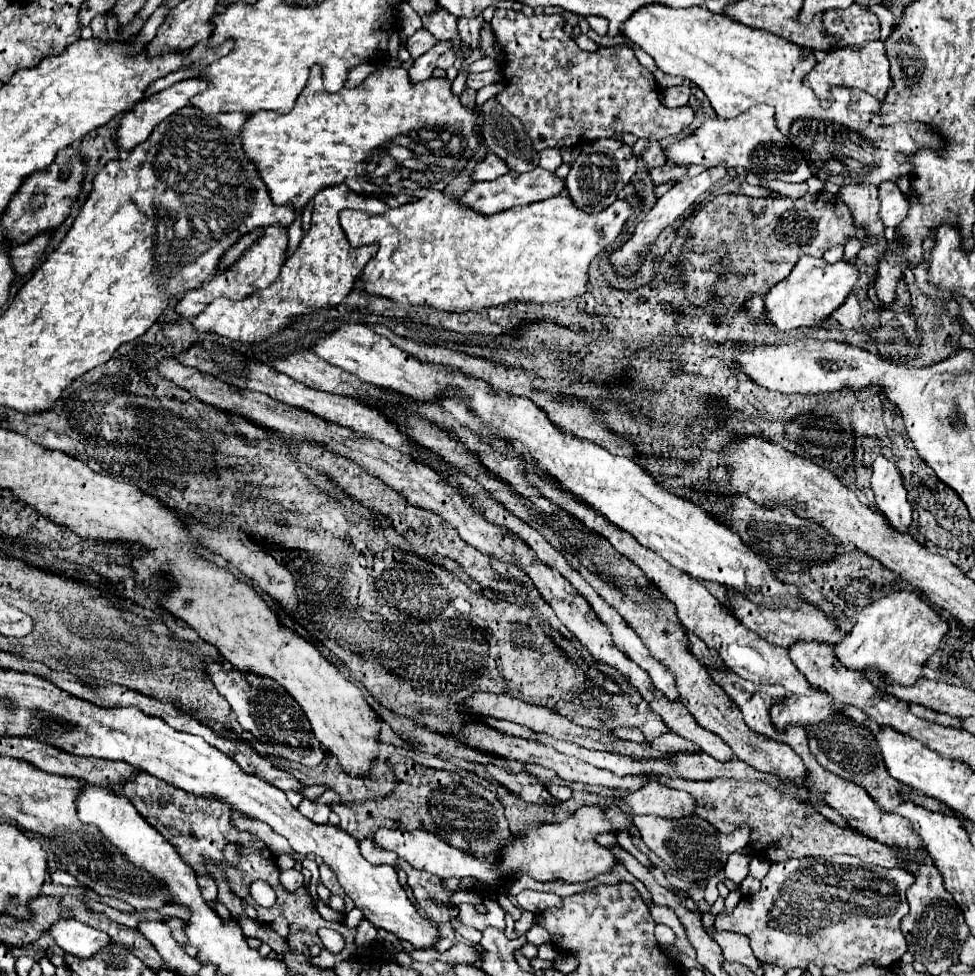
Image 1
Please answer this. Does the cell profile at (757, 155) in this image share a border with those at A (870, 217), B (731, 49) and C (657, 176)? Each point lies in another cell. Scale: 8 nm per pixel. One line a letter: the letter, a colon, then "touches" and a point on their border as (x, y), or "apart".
A: apart
B: touches (778, 129)
C: touches (678, 165)

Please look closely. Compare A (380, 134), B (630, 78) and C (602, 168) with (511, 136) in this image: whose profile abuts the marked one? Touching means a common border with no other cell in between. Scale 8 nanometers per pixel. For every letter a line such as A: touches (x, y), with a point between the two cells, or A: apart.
A: touches (481, 116)
B: touches (520, 121)
C: apart

